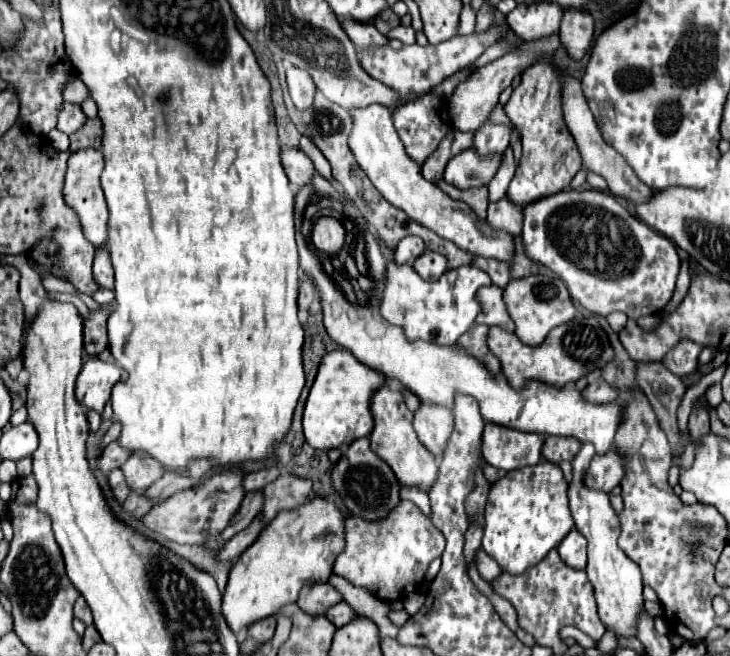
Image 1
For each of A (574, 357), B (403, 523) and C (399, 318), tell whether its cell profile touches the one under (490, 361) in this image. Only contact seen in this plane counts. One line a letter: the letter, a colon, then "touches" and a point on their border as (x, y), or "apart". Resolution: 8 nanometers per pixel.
A: touches (492, 352)
B: apart
C: touches (465, 332)

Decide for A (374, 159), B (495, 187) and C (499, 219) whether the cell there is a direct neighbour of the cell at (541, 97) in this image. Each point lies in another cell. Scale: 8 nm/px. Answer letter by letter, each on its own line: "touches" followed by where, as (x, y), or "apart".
A: apart
B: touches (510, 182)
C: touches (513, 202)

